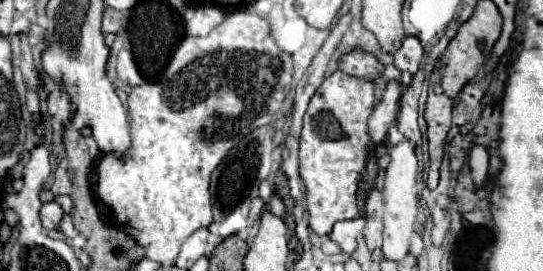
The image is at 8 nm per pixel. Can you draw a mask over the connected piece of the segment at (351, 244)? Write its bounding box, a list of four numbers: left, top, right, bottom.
[330,218,366,254]

